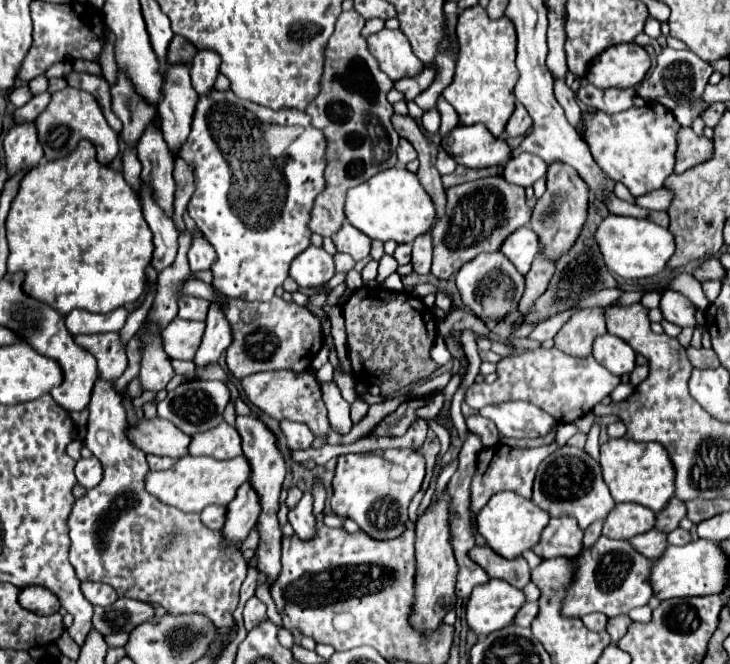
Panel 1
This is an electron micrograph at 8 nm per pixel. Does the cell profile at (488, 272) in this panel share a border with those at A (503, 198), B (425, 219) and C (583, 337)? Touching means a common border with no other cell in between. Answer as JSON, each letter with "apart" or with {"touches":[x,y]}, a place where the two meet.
{"A":{"touches":[473,258]},"B":"apart","C":"apart"}

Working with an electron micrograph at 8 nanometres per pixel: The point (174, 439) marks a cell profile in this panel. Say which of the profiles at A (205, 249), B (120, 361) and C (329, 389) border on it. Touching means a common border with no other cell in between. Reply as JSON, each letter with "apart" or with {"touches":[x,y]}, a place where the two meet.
{"A":"apart","B":"apart","C":"apart"}

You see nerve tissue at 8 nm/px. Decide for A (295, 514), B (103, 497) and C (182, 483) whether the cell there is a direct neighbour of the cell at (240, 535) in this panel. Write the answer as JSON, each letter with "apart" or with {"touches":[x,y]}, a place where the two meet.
{"A":"apart","B":{"touches":[225,541]},"C":{"touches":[235,492]}}

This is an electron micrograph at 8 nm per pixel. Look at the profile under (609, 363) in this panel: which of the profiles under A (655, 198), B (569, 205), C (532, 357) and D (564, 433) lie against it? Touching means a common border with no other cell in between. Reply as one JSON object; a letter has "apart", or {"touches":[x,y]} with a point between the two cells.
{"A":"apart","B":"apart","C":{"touches":[604,367]},"D":"apart"}

